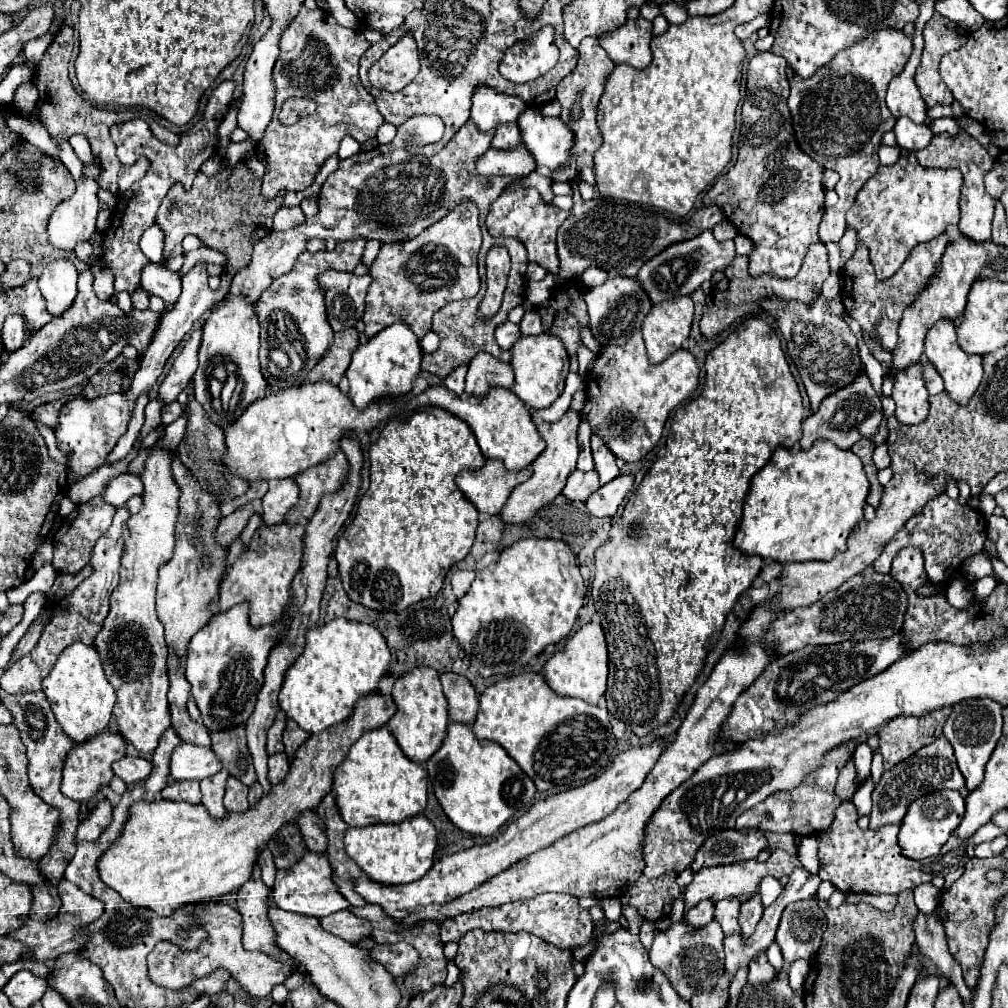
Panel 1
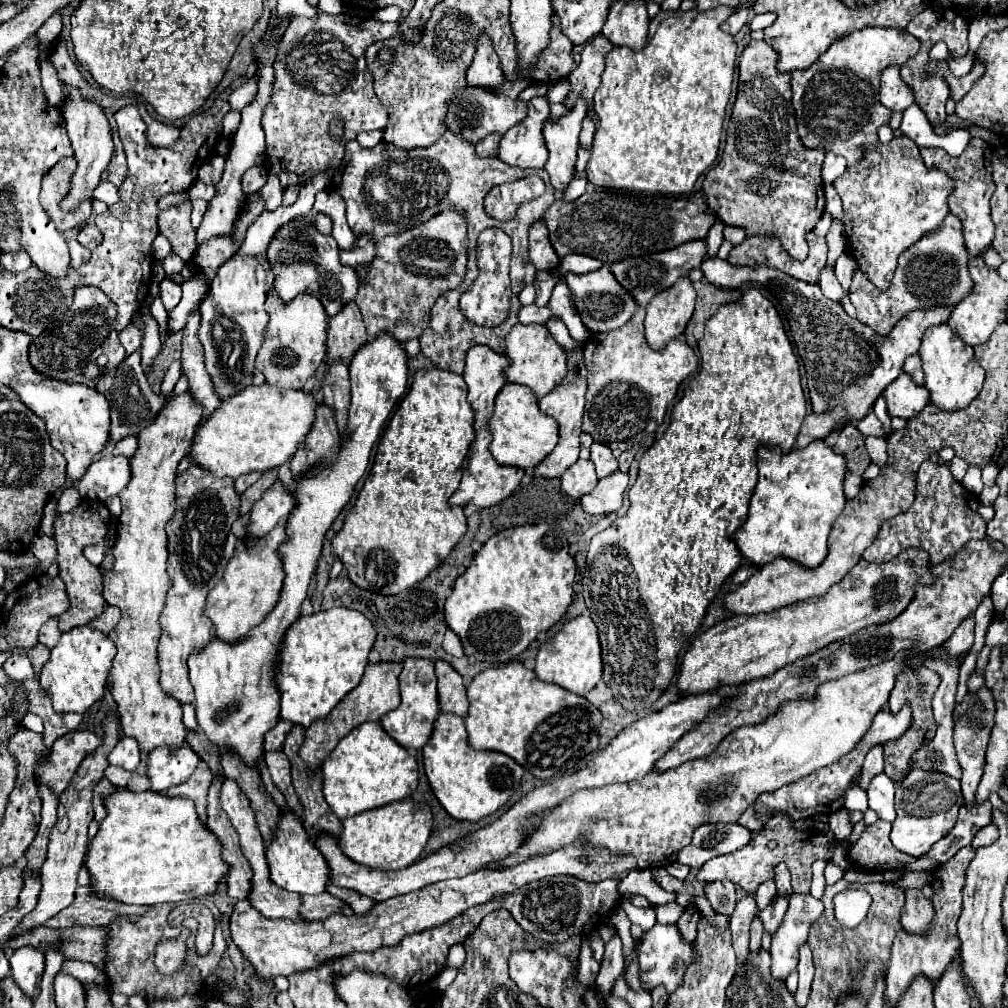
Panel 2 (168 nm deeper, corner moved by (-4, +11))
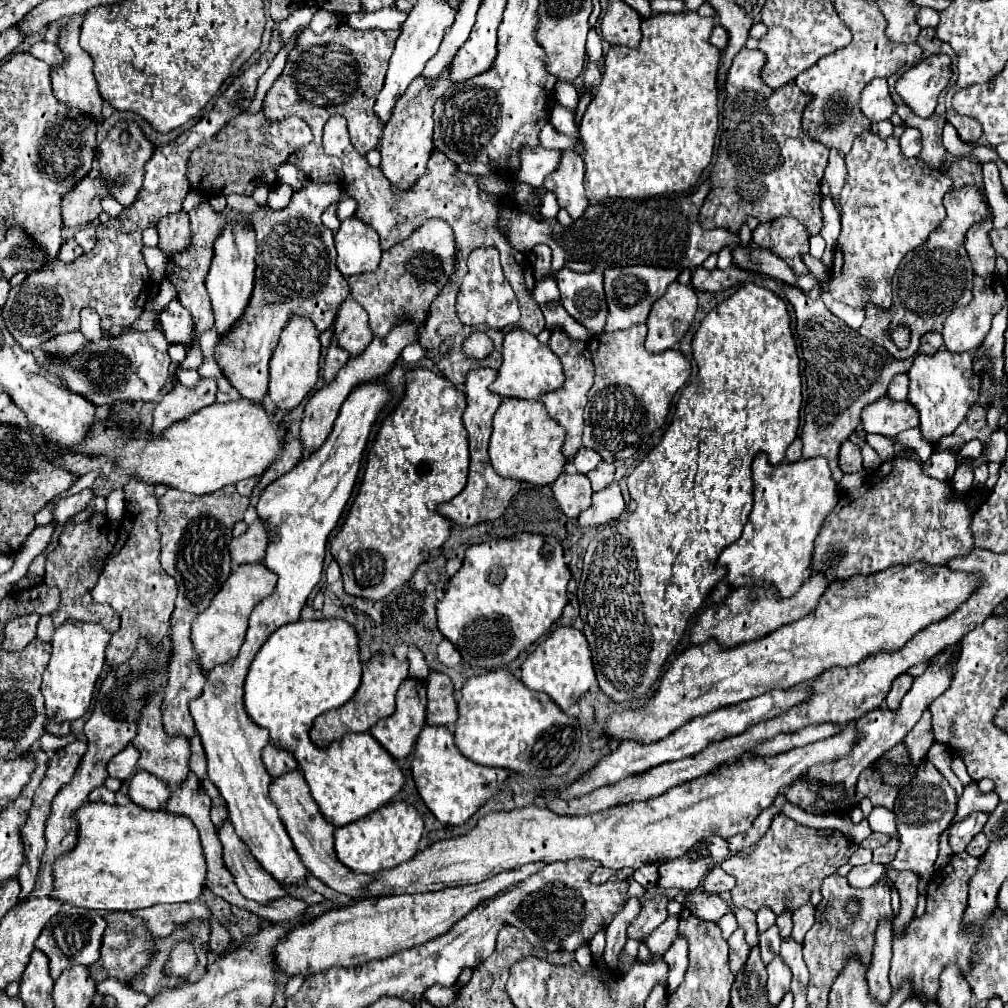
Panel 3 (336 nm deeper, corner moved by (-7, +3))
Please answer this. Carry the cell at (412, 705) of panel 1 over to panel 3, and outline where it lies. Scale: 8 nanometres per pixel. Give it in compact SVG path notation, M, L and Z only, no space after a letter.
M406 678L396 694L396 712L384 720L380 720L378 724L374 724L370 728L372 736L376 740L380 740L380 744L394 756L394 758L406 758L412 748L416 738L420 736L422 728L426 726L426 704L428 704L428 696L426 696L426 682L424 680L416 680L416 678Z

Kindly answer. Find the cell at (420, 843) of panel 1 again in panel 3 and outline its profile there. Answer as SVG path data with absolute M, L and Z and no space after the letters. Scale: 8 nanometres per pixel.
M392 802L372 812L370 816L336 828L334 848L338 860L352 872L378 874L382 870L392 870L402 862L408 862L418 852L418 844L424 834L424 820L418 810L406 802Z

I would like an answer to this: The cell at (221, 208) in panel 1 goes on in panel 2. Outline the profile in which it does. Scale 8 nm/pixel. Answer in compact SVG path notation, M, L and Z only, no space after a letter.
M183 202L171 206L167 212L161 212L157 216L157 226L159 232L169 240L173 254L187 262L197 248L196 231L191 225L191 204Z

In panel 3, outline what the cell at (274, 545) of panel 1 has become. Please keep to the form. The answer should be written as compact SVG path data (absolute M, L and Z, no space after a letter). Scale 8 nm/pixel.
M264 562L254 564L242 564L236 566L230 574L230 578L224 582L220 592L212 598L210 606L200 612L192 622L192 644L198 654L198 662L208 672L216 664L228 662L236 658L240 652L240 646L244 644L246 630L248 630L248 618L256 604L260 604L264 598L268 598L276 590L276 572L268 570Z

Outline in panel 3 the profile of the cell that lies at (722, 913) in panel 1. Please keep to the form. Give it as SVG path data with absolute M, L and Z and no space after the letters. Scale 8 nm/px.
M714 868L708 872L706 880L704 880L704 890L708 894L722 894L722 892L730 892L732 886L736 886L736 880L726 874L722 868Z

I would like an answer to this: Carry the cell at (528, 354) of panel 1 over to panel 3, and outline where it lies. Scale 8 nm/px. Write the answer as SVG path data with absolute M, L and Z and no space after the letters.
M514 328L504 338L504 350L502 350L502 366L498 370L498 378L490 386L492 392L500 396L514 396L514 398L526 398L536 400L546 392L554 392L564 384L562 374L562 362L556 358L556 354L550 350L550 346L542 344L534 334Z

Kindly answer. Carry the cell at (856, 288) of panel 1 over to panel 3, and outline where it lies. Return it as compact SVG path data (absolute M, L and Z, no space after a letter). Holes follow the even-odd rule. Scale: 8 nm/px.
M966 186L956 194L948 192L944 198L944 206L948 214L944 222L938 226L938 230L934 230L922 246L908 252L900 262L892 278L892 288L894 288L892 306L888 310L882 310L872 302L868 302L864 308L866 320L858 332L870 338L872 342L884 346L894 358L914 356L920 346L920 336L926 332L940 332L948 314L958 308L958 298L960 298L960 306L966 306L972 300L974 270L964 250L964 234L974 222L992 218L992 212L988 210L988 206L982 200L982 194L976 192L974 186ZM896 326L906 326L910 330L910 342L906 348L898 348L888 336L888 332L896 330Z

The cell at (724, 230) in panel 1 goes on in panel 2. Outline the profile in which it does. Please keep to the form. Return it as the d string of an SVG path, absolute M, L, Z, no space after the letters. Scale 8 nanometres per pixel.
M717 220L715 222L715 226L709 230L709 234L707 234L707 256L709 258L714 258L717 256L719 246L721 246L721 242L723 242L723 224Z

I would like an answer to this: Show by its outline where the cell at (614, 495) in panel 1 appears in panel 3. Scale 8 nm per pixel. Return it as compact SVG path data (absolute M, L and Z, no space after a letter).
M612 482L608 488L594 492L592 506L578 516L580 526L600 526L608 522L616 522L622 518L626 510L622 490L618 482Z

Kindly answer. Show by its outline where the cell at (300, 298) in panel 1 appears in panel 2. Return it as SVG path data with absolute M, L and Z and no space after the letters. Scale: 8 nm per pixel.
M273 290L267 294L265 312L269 314L269 322L255 366L265 374L269 386L277 386L281 390L301 390L303 384L317 372L327 352L325 340L329 318L315 296L301 294L291 302L281 302Z

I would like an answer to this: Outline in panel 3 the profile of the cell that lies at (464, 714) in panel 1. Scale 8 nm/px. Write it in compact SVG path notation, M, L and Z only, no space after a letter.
M430 670L426 678L428 688L428 724L442 724L452 728L458 720L458 706L454 698L452 680L436 670Z

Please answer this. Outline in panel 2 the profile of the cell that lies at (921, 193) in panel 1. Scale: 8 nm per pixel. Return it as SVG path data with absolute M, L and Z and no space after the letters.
M899 136L889 144L865 146L865 158L857 166L849 166L833 186L843 200L843 226L849 254L877 290L887 290L899 254L923 234L935 230L949 214L947 196L953 190L953 180L943 170L927 168L921 162L917 144Z

